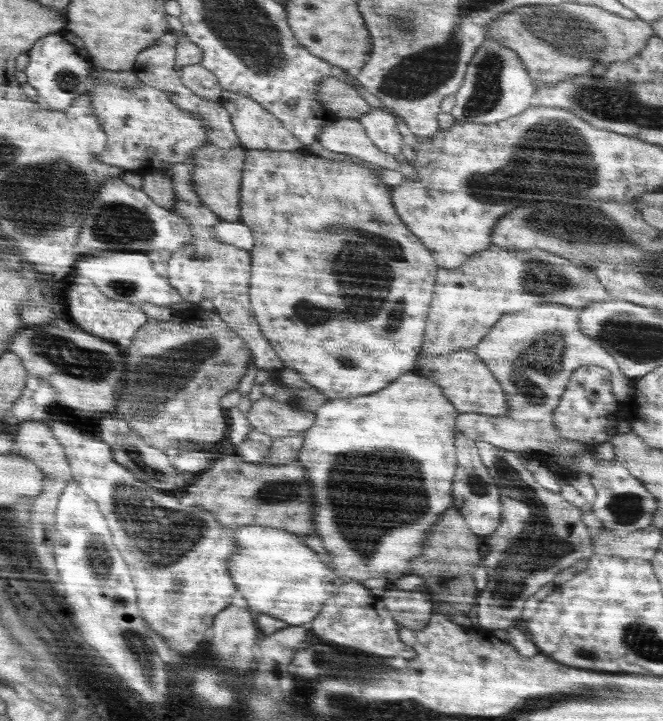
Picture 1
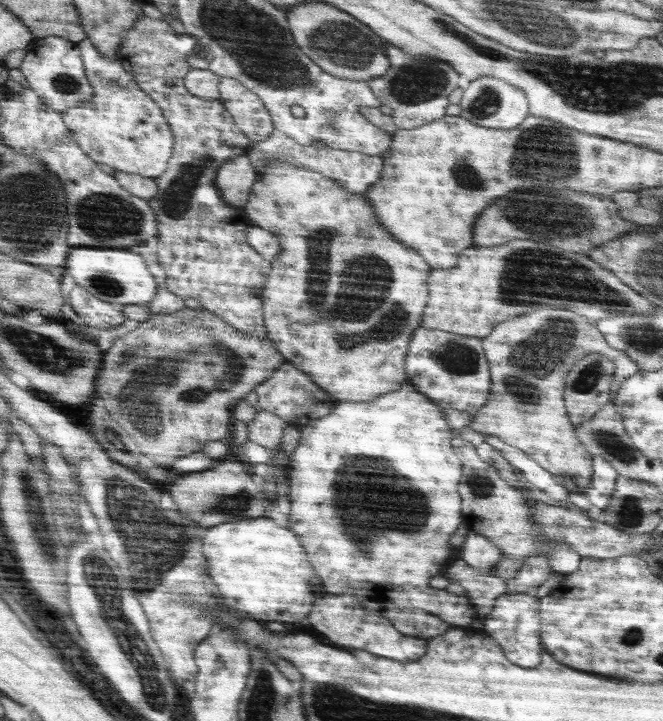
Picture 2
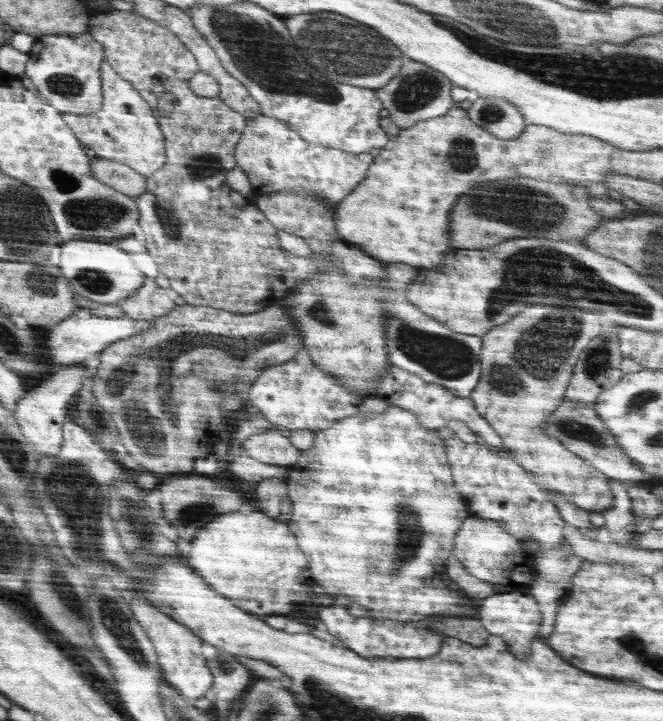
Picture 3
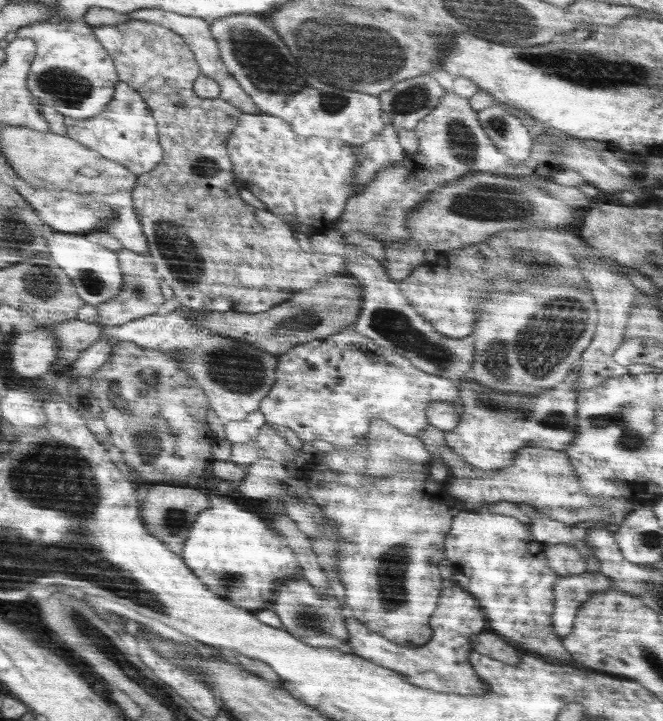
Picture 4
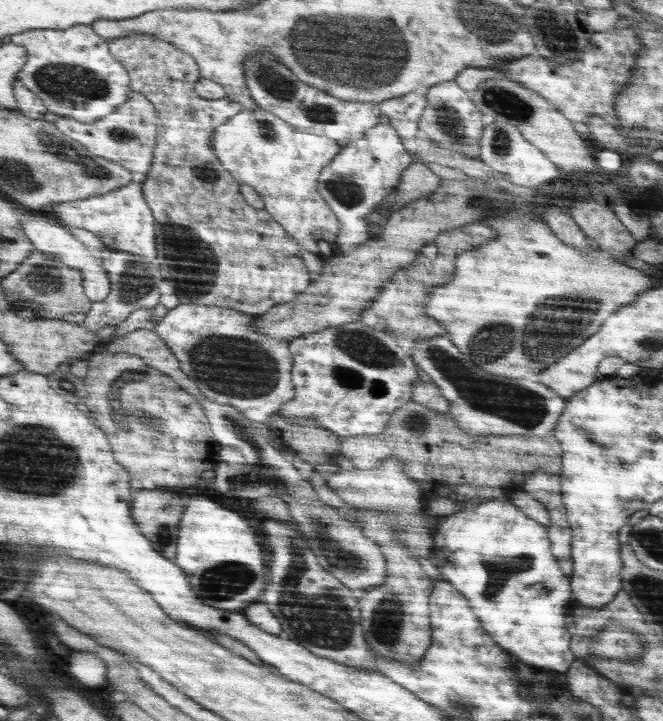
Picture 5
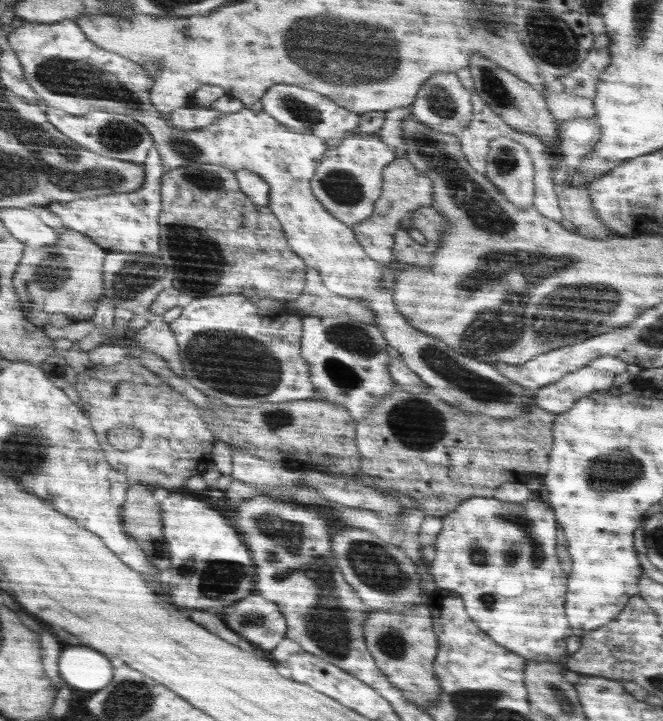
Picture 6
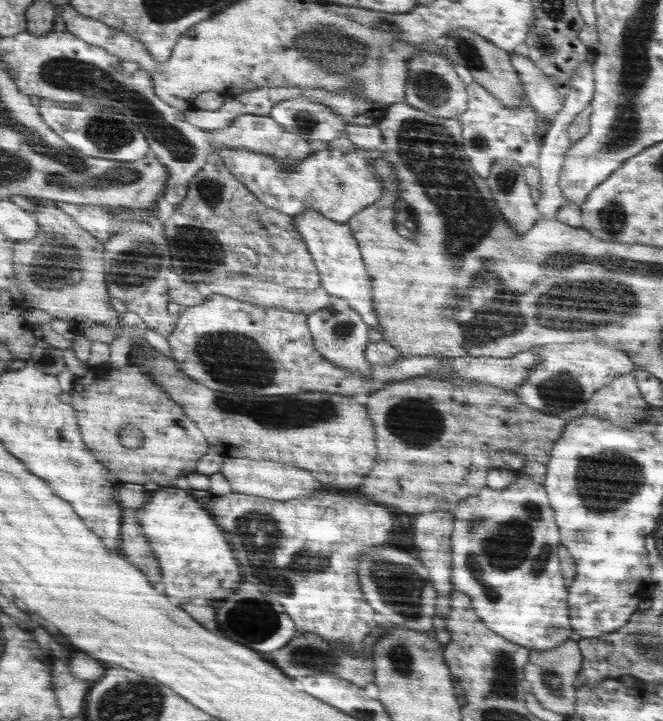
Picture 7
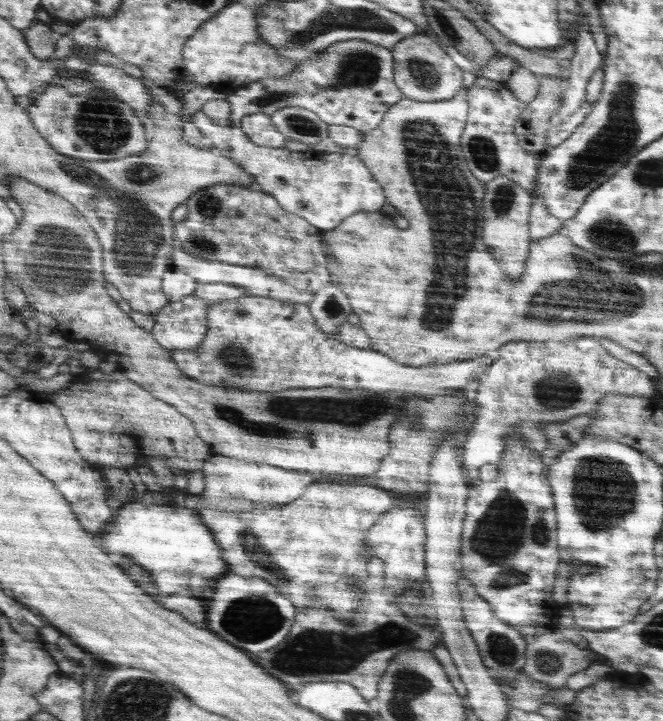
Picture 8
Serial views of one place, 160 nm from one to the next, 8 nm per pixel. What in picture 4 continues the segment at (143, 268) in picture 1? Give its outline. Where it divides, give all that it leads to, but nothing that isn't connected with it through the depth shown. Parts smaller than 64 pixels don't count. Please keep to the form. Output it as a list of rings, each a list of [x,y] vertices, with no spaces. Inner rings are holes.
[[[54,232],[50,238],[50,259],[56,260],[60,268],[74,280],[77,285],[77,292],[80,293],[82,300],[88,304],[97,306],[102,302],[109,302],[122,288],[122,270],[116,252],[100,246],[93,241],[90,242],[86,236],[80,234],[60,234]]]

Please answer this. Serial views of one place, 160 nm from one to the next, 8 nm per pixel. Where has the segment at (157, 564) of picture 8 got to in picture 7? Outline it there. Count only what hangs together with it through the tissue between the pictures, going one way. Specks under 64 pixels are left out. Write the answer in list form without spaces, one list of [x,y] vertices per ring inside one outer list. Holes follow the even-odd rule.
[[[168,487],[152,496],[152,500],[142,508],[142,526],[146,538],[150,540],[150,548],[158,556],[162,564],[162,582],[164,586],[172,586],[176,590],[178,606],[190,602],[194,596],[208,596],[210,598],[226,598],[233,594],[242,582],[240,566],[232,554],[232,546],[224,536],[224,530],[216,526],[217,522],[206,510],[200,510],[196,500],[178,487]],[[174,574],[176,574],[176,588],[174,588]]]

